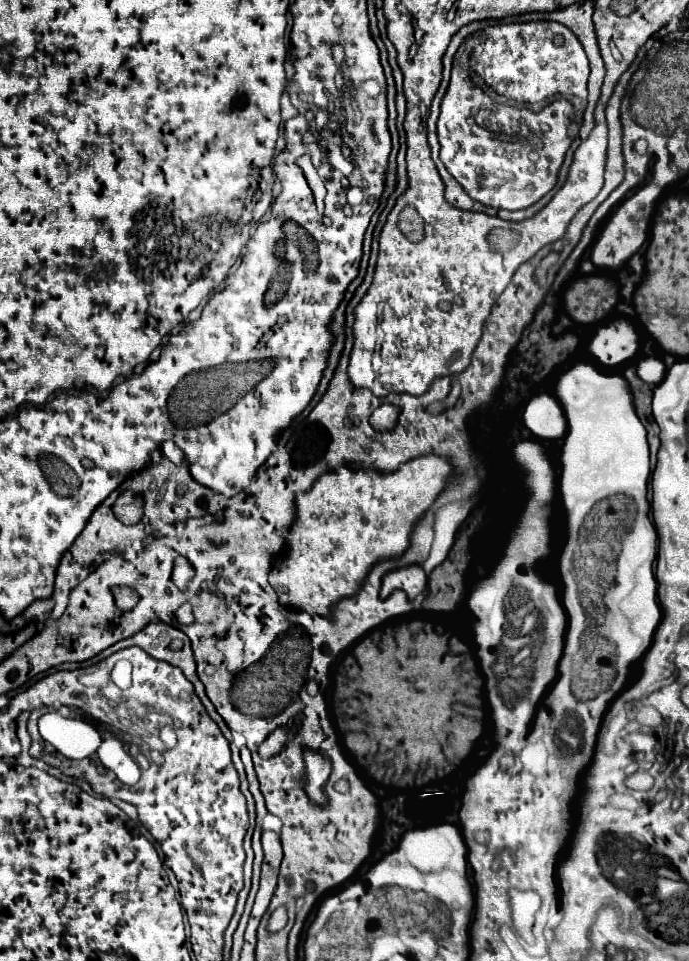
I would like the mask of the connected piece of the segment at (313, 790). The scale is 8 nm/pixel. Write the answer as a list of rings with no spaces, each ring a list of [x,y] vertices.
[[[307,752],[305,754],[305,766],[307,766],[307,784],[305,790],[309,794],[309,798],[315,804],[325,804],[325,794],[323,794],[323,784],[329,778],[331,772],[331,764],[329,760],[325,760],[323,756],[315,756],[315,752]]]

